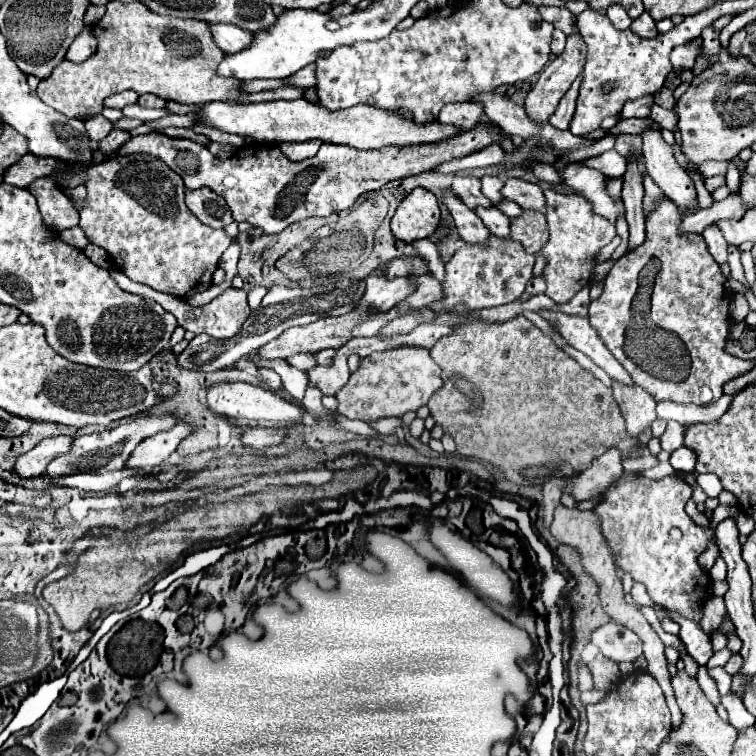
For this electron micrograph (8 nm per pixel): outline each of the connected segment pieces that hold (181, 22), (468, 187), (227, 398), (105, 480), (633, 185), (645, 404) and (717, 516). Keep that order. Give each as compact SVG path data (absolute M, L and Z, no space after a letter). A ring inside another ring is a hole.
M108 1L104 17L92 27L92 33L98 41L98 47L94 55L90 55L82 63L70 63L62 61L48 79L40 81L38 85L38 97L50 105L52 109L76 117L76 115L98 115L102 111L102 101L108 95L132 89L136 93L154 93L166 101L178 101L178 103L196 103L204 105L208 101L234 101L242 93L238 91L240 81L230 77L218 77L214 71L218 63L222 61L222 51L216 47L216 43L210 37L208 23L196 21L196 19L178 19L178 17L162 17L152 13L142 3L120 3L120 1Z
M456 175L454 183L452 183L452 193L456 193L456 197L460 197L460 201L464 201L464 205L468 205L468 209L476 209L476 207L492 207L490 199L486 199L480 191L480 179L476 177L462 177Z
M222 381L222 383L210 385L206 389L206 405L214 413L228 415L228 417L244 417L250 421L274 421L274 423L284 423L288 427L304 421L304 411L300 405L294 405L294 403L278 397L270 389L262 389L258 385L250 385L250 383L242 383L242 381L236 381L236 383Z
M122 469L122 471L114 471L114 473L104 473L104 475L78 473L78 475L60 477L56 481L56 487L72 487L72 489L80 489L80 491L108 491L108 489L116 487L122 479L128 479L128 477L138 477L138 473L132 469Z
M630 151L628 169L624 173L624 189L622 189L622 201L626 207L626 221L630 225L630 247L638 247L646 239L646 219L642 213L642 197L644 197L644 169L638 165L636 151Z
M612 383L614 399L618 401L622 415L626 419L626 429L632 435L642 433L644 427L650 427L650 423L656 419L656 401L654 397L640 385L616 385Z
M718 505L716 509L714 509L714 513L712 513L712 517L710 517L710 529L714 531L716 529L716 525L718 525L718 521L724 521L724 519L728 519L728 517L738 517L738 509L736 507L726 507L726 505Z

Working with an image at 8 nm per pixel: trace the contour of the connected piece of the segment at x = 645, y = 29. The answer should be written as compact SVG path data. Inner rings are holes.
M644 11L640 19L632 21L630 29L632 29L636 35L640 35L640 37L656 37L656 35L658 35L658 29L656 29L656 21L652 19L652 15L650 15L648 11Z

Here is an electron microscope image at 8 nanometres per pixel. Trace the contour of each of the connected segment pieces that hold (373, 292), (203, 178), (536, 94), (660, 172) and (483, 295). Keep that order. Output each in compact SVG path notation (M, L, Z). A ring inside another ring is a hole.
M372 271L366 277L366 293L364 293L364 297L362 297L360 303L374 305L378 311L392 309L396 303L400 303L412 291L410 279L414 275L416 273L410 273L408 277L388 279L388 277L380 277L376 271Z
M478 123L474 129L462 131L460 135L432 143L432 145L412 145L412 147L384 147L376 151L360 151L354 147L324 143L316 157L304 161L288 161L278 145L252 143L236 151L234 157L218 159L204 145L190 139L172 139L168 135L150 133L132 137L118 153L114 155L132 155L148 153L162 159L170 169L174 169L188 189L208 187L220 197L226 199L232 217L236 221L246 221L254 227L260 227L264 233L280 233L290 223L308 219L308 217L328 217L332 213L352 207L352 203L368 193L384 187L390 181L406 179L422 171L430 171L440 163L466 157L476 149L482 149L490 143L498 143L502 131L488 123ZM194 157L198 157L198 169L194 171Z
M574 33L572 37L568 37L564 53L548 63L548 67L540 73L536 85L526 97L524 109L528 117L532 117L532 121L548 123L548 117L556 111L558 101L584 69L584 61L584 41L578 33Z
M644 129L642 155L646 173L664 191L664 195L680 205L680 209L692 209L698 205L696 189L688 173L676 163L672 147L662 139L658 129Z
M492 237L484 245L468 245L464 243L450 263L446 263L446 279L442 289L446 297L436 301L438 307L452 309L456 303L466 303L470 309L484 309L484 307L498 307L516 301L532 277L534 255L528 255L518 241L512 239L498 239Z

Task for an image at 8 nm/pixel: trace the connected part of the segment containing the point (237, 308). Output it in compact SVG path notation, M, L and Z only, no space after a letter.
M118 269L110 271L110 275L118 281L118 285L120 285L124 291L142 295L142 297L146 297L146 299L156 299L166 311L170 311L172 315L176 315L180 327L184 327L186 331L192 331L192 333L196 333L196 335L208 333L208 335L214 337L214 339L232 339L232 337L236 337L236 333L240 333L244 321L250 317L250 307L248 307L248 303L246 303L246 293L244 293L244 291L238 291L238 289L232 289L232 287L226 289L222 295L218 295L218 297L216 297L214 301L210 301L208 305L192 307L184 299L166 295L166 293L158 293L158 291L150 289L148 285L130 281L130 279L128 279L122 271L118 271Z

